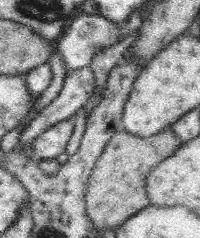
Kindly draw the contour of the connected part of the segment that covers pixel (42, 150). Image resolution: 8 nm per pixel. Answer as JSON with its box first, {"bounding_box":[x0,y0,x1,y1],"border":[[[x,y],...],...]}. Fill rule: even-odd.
{"bounding_box":[35,118,74,160],"border":[[[69,118],[54,124],[48,131],[40,134],[35,142],[37,160],[56,160],[60,155],[66,154],[68,141],[72,135],[72,127],[74,127],[74,123]]]}

